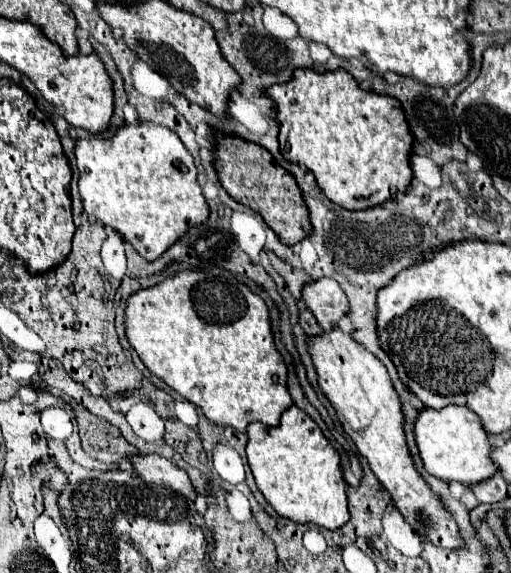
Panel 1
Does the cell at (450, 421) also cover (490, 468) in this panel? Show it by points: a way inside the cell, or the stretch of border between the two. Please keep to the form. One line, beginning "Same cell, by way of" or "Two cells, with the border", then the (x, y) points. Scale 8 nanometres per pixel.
Same cell, by way of (469, 445)

